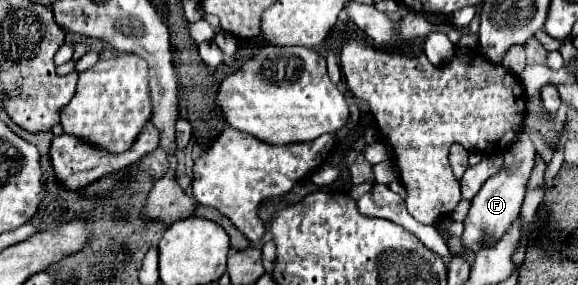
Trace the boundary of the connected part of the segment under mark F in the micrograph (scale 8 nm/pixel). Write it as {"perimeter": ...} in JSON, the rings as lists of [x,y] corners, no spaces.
{"perimeter":[[[519,135],[517,141],[513,141],[507,147],[507,151],[503,155],[503,167],[493,177],[489,177],[487,183],[481,187],[481,191],[473,197],[469,215],[465,219],[465,233],[463,233],[465,249],[477,253],[481,249],[483,235],[485,235],[485,239],[495,241],[497,237],[501,237],[507,231],[509,223],[513,223],[513,219],[519,217],[527,181],[535,167],[535,157],[537,157],[537,151],[527,135]]]}

